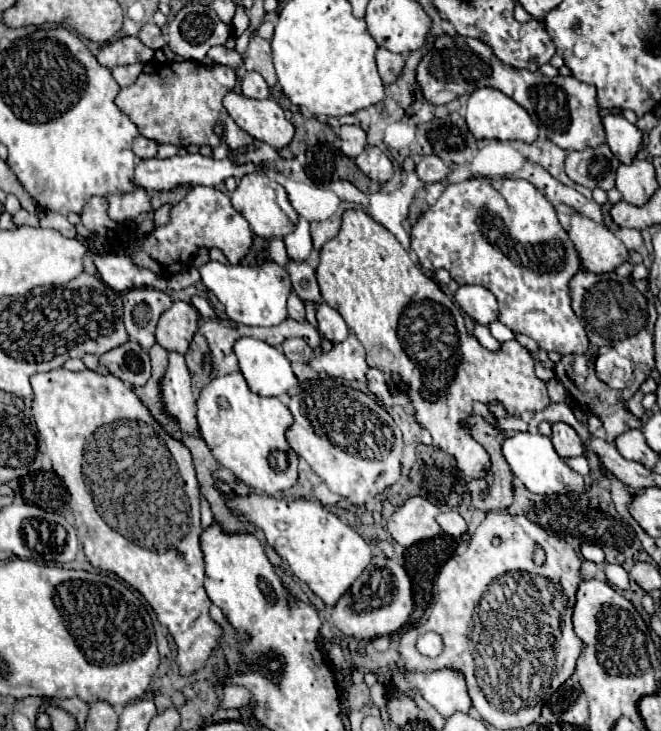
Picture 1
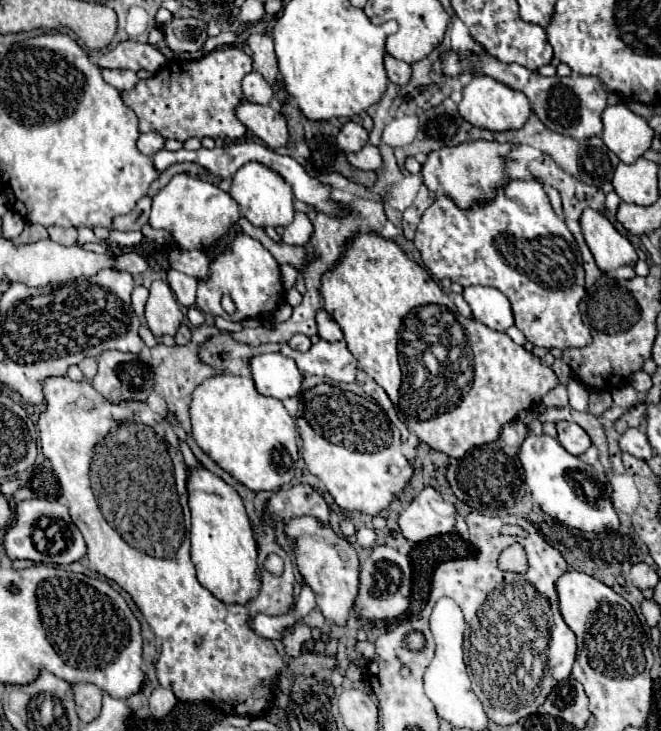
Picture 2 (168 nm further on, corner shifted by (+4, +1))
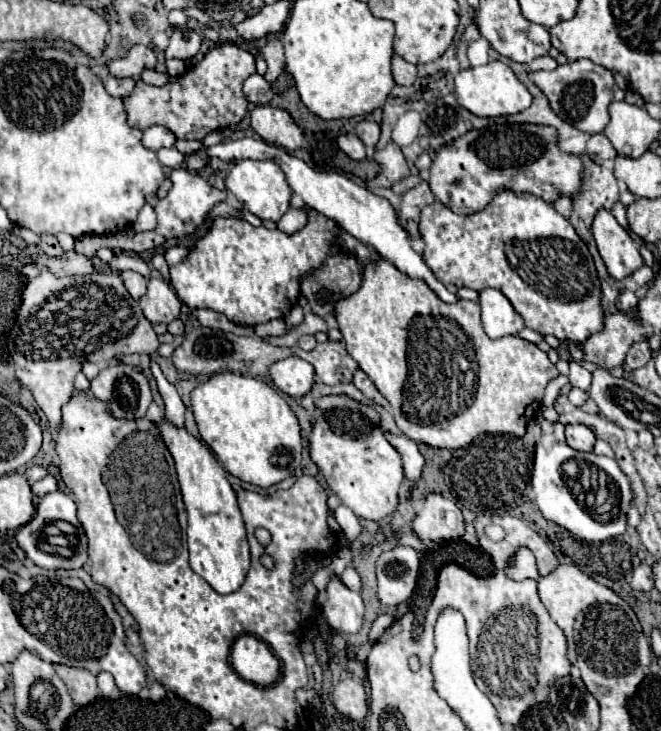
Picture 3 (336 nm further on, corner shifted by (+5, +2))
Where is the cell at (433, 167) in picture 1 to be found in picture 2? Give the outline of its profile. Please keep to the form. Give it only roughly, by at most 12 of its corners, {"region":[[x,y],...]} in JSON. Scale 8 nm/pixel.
{"region":[[485,139],[427,157],[427,189],[459,209],[491,203],[511,181],[513,143]]}

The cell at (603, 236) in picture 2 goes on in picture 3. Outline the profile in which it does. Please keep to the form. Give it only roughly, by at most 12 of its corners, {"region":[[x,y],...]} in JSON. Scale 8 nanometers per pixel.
{"region":[[600,208],[592,234],[612,278],[644,264],[630,234]]}

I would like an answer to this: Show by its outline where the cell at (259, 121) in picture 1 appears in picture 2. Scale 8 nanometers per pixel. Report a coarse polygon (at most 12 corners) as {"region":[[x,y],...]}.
{"region":[[243,101],[237,117],[267,147],[289,143],[287,121],[271,105]]}

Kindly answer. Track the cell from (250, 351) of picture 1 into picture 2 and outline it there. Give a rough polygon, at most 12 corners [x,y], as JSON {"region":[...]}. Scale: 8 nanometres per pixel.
{"region":[[265,353],[251,359],[257,391],[295,397],[303,375],[291,357]]}

